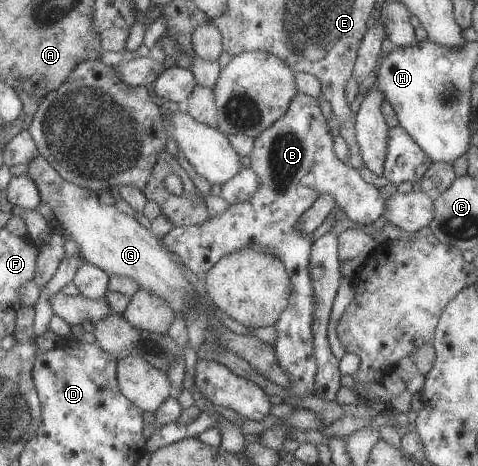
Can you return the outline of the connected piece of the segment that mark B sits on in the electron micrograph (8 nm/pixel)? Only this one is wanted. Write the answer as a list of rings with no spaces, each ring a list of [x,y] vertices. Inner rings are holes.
[[[297,93],[284,116],[253,139],[253,148],[248,154],[249,169],[256,174],[260,184],[252,196],[229,205],[222,214],[208,218],[202,224],[173,227],[160,238],[195,276],[203,276],[220,258],[236,250],[248,249],[254,244],[272,249],[271,255],[282,262],[291,286],[286,308],[273,325],[276,340],[272,346],[278,366],[292,378],[285,389],[294,399],[314,395],[317,370],[312,334],[314,302],[308,272],[311,236],[300,236],[300,230],[296,230],[294,224],[322,194],[330,194],[343,216],[362,226],[372,225],[384,212],[384,200],[379,190],[363,182],[358,169],[347,166],[336,157],[333,138],[326,127],[327,120],[320,112],[319,101]]]

